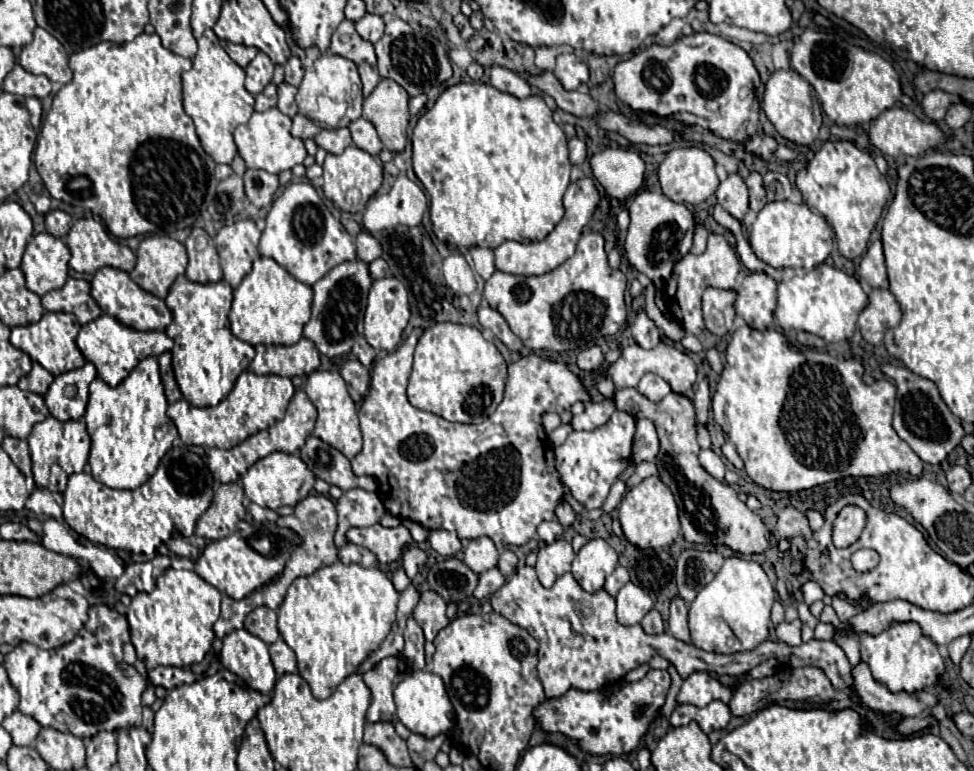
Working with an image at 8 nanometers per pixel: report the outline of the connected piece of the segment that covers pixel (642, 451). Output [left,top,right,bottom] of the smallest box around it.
[632,419,658,461]

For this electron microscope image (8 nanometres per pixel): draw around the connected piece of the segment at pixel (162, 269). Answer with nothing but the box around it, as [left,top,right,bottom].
[130,235,186,299]

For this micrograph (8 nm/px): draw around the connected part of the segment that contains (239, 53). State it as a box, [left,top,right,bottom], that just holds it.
[222,41,258,67]

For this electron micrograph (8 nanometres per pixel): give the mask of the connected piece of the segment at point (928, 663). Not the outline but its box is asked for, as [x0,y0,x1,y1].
[860,621,946,693]

